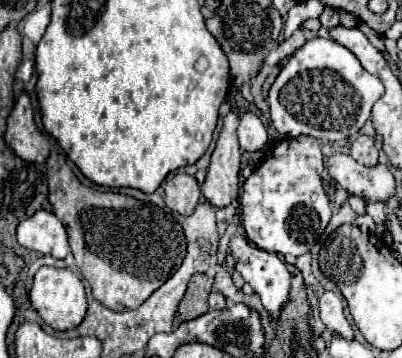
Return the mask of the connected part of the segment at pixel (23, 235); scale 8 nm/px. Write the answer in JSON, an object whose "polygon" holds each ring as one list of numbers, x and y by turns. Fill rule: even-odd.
{"polygon":[[39,210,31,218,23,220,17,228,17,240,29,250,51,254,53,258,65,258,71,252,65,226,53,212,47,210]]}

